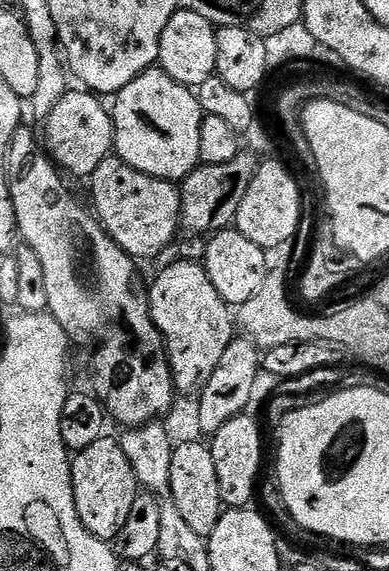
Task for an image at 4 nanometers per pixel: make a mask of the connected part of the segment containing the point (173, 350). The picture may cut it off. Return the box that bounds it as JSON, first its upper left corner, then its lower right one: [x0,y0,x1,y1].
[148,259,236,394]

